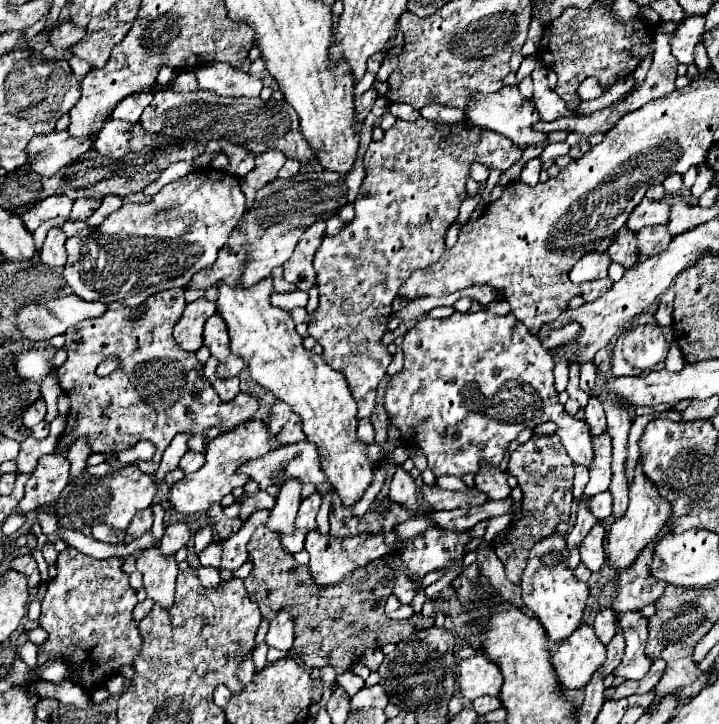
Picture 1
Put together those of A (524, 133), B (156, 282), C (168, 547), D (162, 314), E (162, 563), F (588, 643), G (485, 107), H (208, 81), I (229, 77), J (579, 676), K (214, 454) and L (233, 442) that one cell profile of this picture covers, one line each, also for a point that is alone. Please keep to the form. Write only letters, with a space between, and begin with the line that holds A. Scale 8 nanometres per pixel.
A G
B
C
D
E
F J
H I
K L

